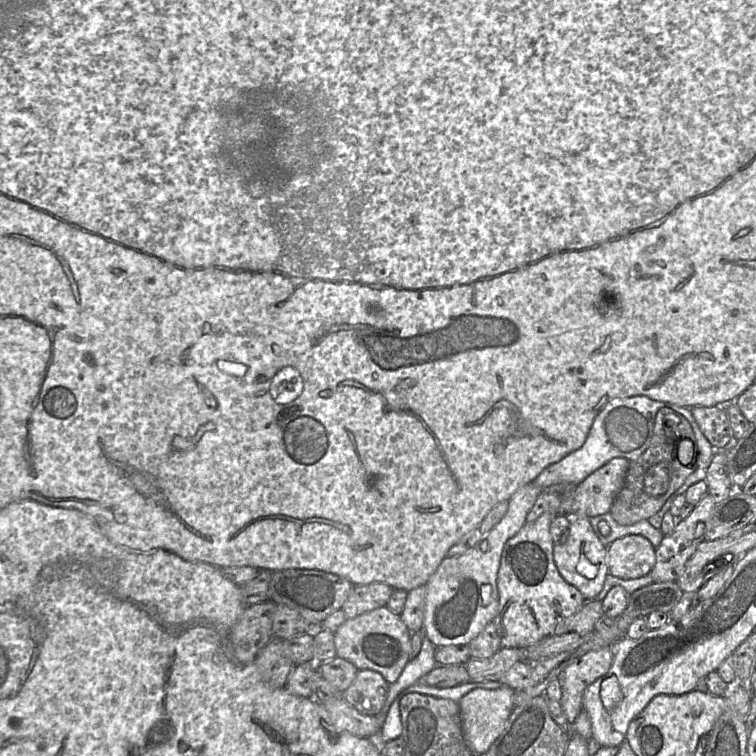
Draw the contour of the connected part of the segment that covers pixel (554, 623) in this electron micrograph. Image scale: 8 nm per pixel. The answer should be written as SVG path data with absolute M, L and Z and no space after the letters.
M545 512L535 521L526 522L504 546L497 578L498 613L493 620L501 648L527 648L537 643L553 634L559 623L577 613L587 601L564 580L554 562L550 524L556 516Z

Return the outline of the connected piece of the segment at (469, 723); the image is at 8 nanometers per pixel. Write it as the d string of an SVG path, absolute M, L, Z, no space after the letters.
M505 685L494 690L474 689L458 702L462 733L473 755L486 753L503 732L515 705L515 691Z

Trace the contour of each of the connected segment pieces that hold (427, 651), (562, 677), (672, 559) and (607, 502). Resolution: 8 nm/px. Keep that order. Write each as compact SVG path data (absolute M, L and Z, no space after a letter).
M424 636L422 648L418 656L410 660L398 680L389 685L385 704L377 716L381 721L381 725L383 725L390 706L400 692L417 683L423 676L431 672L437 666L437 662L435 660L436 648L437 647L435 647L426 636Z
M613 646L591 650L578 657L558 676L562 697L560 705L572 725L583 710L583 695L586 688L607 674L614 660Z
M707 493L691 514L675 525L671 535L663 536L655 550L656 562L650 572L653 583L676 582L697 546L705 541L706 522L714 507L715 501Z
M614 458L578 484L570 518L589 519L608 513L623 486L629 465L626 458Z

